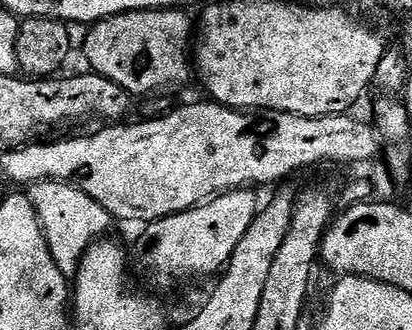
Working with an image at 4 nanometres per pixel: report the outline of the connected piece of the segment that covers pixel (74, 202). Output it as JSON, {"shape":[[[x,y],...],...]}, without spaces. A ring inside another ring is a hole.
{"shape":[[[42,180],[28,187],[27,195],[35,206],[51,250],[52,260],[67,278],[74,277],[86,249],[94,241],[104,237],[113,224],[112,216],[103,210],[103,206],[91,199],[86,192],[75,184],[66,184],[55,180]]]}

